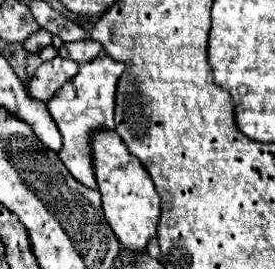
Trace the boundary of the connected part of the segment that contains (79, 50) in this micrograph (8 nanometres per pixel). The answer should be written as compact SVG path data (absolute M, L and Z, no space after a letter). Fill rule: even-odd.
M87 39L87 41L73 41L73 43L65 43L59 51L59 56L63 59L73 59L75 63L87 63L93 61L95 57L101 55L101 45L95 45L95 41Z

